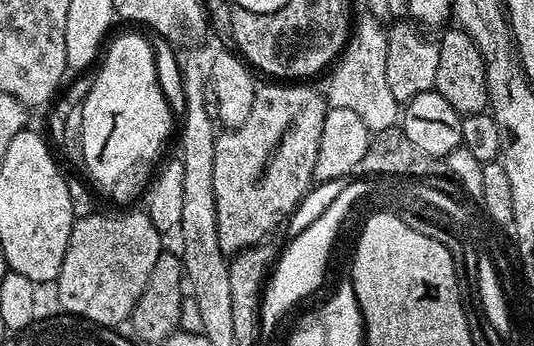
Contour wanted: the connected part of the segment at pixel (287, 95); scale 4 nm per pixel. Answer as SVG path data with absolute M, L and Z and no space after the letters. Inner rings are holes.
M274 85L258 87L256 101L248 121L233 129L226 129L215 141L213 158L213 192L216 205L216 233L226 257L239 251L265 244L266 239L290 214L294 206L305 197L302 187L258 187L278 142L285 135L303 135L310 141L317 140L318 128L327 113L328 104L321 90L313 91L306 85Z

